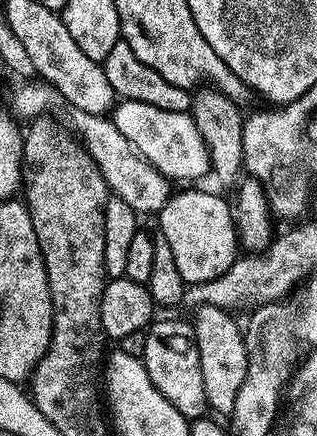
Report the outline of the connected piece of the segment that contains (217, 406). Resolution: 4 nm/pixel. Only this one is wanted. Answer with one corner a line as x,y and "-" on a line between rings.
216,301
213,302
199,307
191,315
191,321
199,348
199,364
203,368
203,388
208,409
213,409
214,415
229,416
248,372
248,352
245,351
242,329
229,315
230,311

